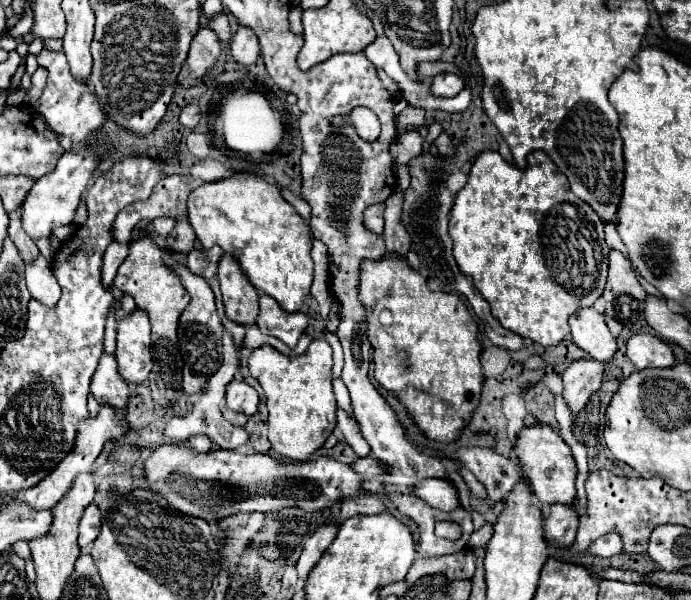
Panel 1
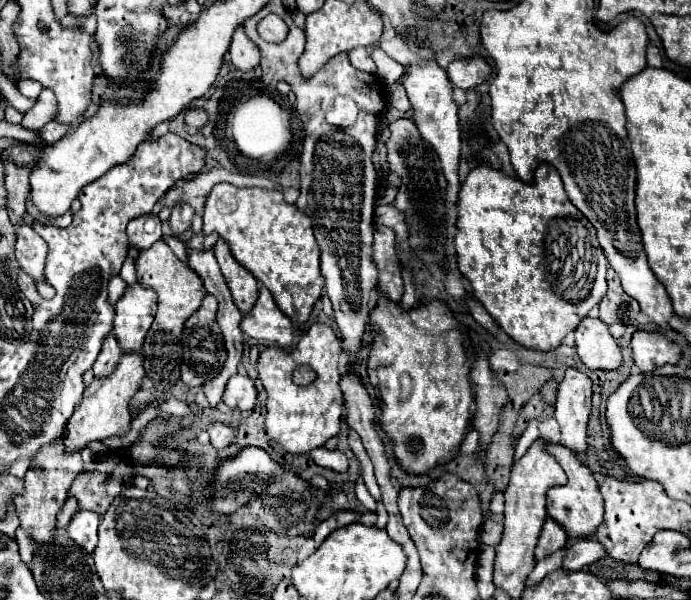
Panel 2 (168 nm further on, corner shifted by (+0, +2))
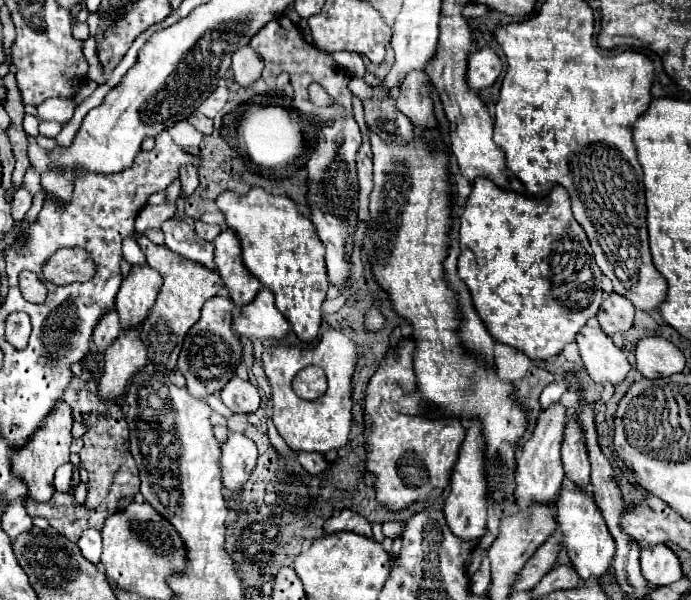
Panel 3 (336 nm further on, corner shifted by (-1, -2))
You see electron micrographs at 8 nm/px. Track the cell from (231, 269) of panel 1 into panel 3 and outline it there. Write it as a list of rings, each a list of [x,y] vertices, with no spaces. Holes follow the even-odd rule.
[[[224,230],[214,238],[214,264],[220,272],[230,298],[236,306],[252,302],[260,290],[260,280],[244,266],[240,258],[240,240],[234,230]]]

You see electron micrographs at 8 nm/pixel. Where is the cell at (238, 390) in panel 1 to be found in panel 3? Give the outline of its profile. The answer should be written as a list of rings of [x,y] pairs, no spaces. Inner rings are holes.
[[[234,376],[220,392],[222,402],[232,412],[256,412],[260,406],[260,394],[258,388],[252,382],[246,382],[238,376]]]

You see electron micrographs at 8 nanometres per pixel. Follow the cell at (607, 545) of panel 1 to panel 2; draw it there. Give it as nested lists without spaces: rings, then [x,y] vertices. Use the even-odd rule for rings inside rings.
[[[577,538],[567,550],[567,556],[563,558],[563,568],[583,570],[587,564],[593,564],[595,560],[605,556],[607,550],[603,550],[603,544],[599,544],[595,538]]]

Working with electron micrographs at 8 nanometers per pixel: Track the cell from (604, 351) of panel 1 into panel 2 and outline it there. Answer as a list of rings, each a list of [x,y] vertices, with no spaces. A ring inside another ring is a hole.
[[[581,318],[575,330],[575,346],[581,362],[591,370],[615,370],[623,362],[621,348],[601,318]]]

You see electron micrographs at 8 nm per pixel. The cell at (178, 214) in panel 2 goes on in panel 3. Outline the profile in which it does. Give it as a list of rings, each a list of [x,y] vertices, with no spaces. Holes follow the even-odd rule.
[[[184,166],[180,170],[180,182],[182,182],[182,192],[188,196],[198,188],[198,170],[194,166]]]

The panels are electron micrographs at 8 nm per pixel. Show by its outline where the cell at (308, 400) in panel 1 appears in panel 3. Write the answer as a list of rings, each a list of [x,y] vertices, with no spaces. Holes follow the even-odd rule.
[[[328,330],[322,334],[320,342],[312,348],[290,348],[290,346],[274,346],[262,354],[264,370],[268,382],[272,386],[272,404],[274,404],[274,426],[290,450],[300,452],[320,452],[326,454],[328,450],[338,450],[346,446],[350,424],[352,424],[352,378],[358,364],[358,350],[356,342],[350,340],[346,334],[338,330]],[[304,366],[320,366],[328,378],[326,396],[318,400],[302,400],[292,390],[292,378]]]

